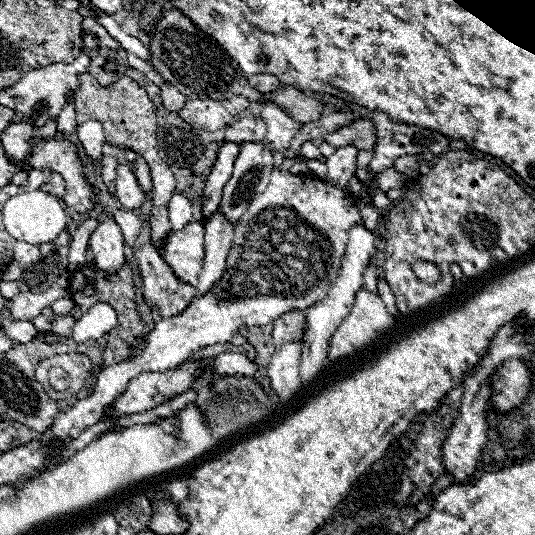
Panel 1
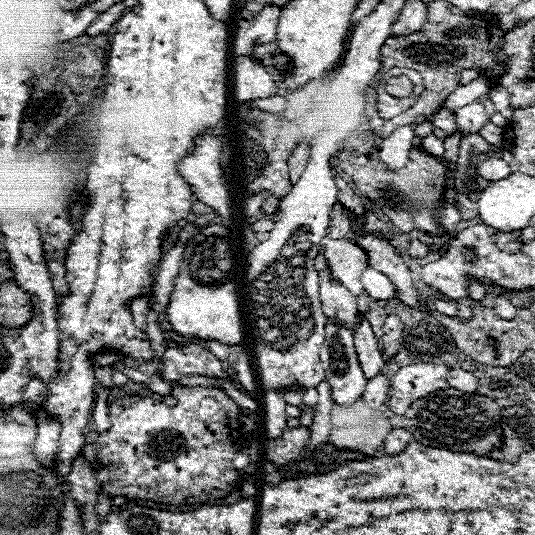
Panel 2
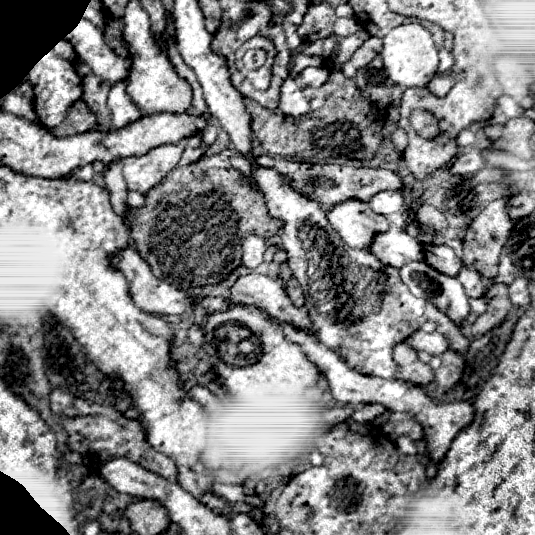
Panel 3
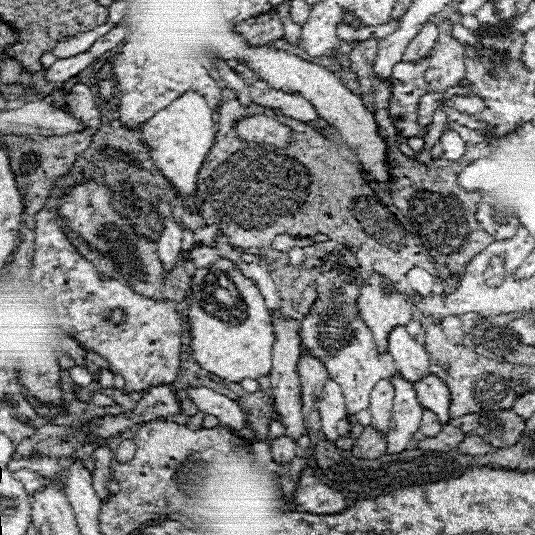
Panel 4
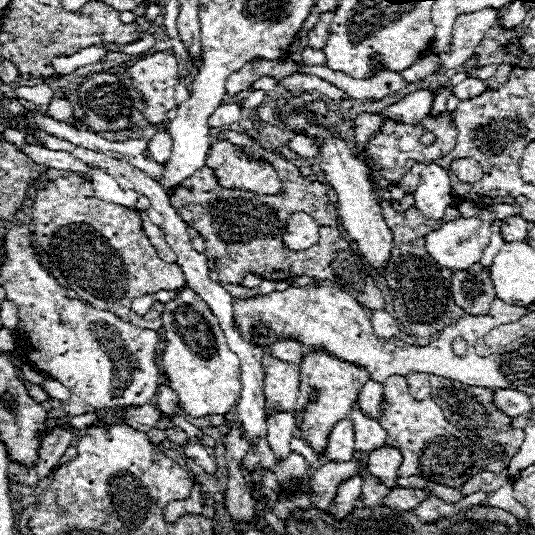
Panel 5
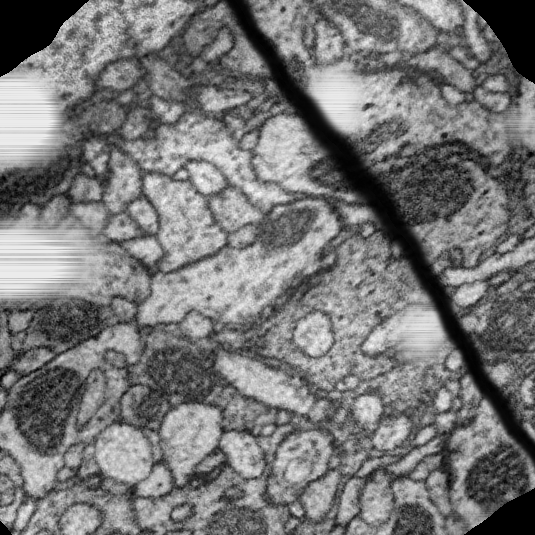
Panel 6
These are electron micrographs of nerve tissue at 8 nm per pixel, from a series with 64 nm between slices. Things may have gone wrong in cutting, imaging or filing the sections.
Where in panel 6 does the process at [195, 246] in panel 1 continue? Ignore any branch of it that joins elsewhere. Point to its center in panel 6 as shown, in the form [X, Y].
[187, 233]

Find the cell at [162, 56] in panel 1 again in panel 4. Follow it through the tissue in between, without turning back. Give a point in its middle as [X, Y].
[503, 431]

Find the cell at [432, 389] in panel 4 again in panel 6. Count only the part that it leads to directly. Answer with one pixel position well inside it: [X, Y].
[92, 216]

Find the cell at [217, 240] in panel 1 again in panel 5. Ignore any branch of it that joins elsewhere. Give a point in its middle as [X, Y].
[369, 435]

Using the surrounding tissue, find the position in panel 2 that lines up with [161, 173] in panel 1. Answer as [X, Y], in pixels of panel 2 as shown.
[418, 308]

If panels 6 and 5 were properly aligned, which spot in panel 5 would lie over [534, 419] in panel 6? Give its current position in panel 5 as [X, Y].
[163, 16]

